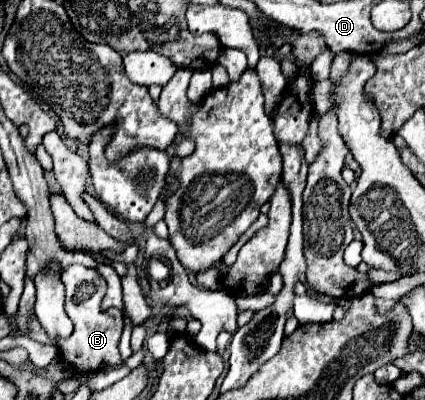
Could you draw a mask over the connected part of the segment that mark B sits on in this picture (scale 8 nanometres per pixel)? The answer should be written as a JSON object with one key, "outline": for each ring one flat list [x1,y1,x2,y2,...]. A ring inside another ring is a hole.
{"outline":[[72,264,62,270,62,282,66,286,66,314,74,322,74,332,66,338,66,342,54,342,47,336,35,314,32,314,28,316,28,338,40,344,54,344,58,348,58,358,66,362,68,370,72,370,74,374,96,372,106,366,120,368,124,362,118,352,118,342,124,330,124,316,116,308,102,310,100,304,106,294,106,280,96,270,90,270,80,264]]}

